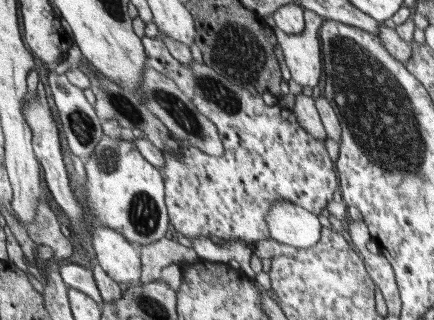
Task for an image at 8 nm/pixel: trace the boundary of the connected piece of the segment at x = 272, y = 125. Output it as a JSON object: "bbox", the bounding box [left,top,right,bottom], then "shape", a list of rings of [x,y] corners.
{"bbox":[142,35,340,246],"shape":[[[145,35],[142,41],[146,46],[148,66],[172,78],[194,100],[197,108],[203,110],[203,114],[218,126],[225,148],[225,154],[217,157],[191,147],[187,140],[177,138],[181,154],[163,152],[165,166],[161,170],[166,178],[166,203],[170,211],[170,222],[178,232],[189,240],[195,240],[197,236],[217,236],[226,240],[239,238],[252,246],[259,240],[272,237],[266,217],[276,200],[293,202],[317,216],[325,212],[327,204],[335,196],[335,190],[340,188],[336,163],[331,160],[325,142],[321,142],[301,126],[294,110],[281,105],[268,105],[263,95],[241,88],[225,74],[205,63],[181,62],[174,57],[163,38],[149,38]]]}

